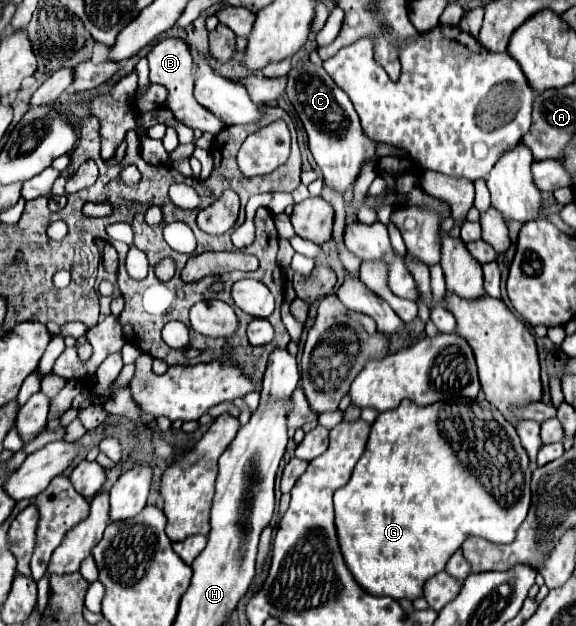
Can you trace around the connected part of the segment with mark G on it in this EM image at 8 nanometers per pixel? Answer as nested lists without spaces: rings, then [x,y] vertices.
[[[409,400],[401,402],[397,408],[385,414],[379,414],[371,426],[365,454],[359,458],[351,480],[335,492],[335,498],[333,498],[335,500],[335,526],[337,526],[341,552],[355,580],[369,594],[391,596],[395,600],[421,598],[425,580],[439,574],[445,568],[447,560],[451,558],[455,550],[461,548],[465,538],[481,536],[495,544],[509,544],[515,540],[515,532],[529,511],[530,462],[520,442],[518,441],[515,446],[519,452],[519,472],[517,476],[511,474],[511,480],[509,480],[511,502],[503,506],[459,462],[453,448],[439,432],[437,414],[439,414],[439,404],[417,406],[415,402],[409,402]]]

